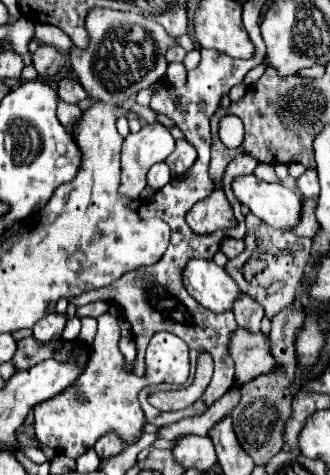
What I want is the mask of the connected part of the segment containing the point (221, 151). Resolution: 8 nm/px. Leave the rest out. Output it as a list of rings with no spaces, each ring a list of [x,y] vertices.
[[[215,114],[211,118],[211,136],[213,136],[213,146],[211,146],[211,178],[219,184],[221,176],[223,176],[223,168],[231,162],[231,158],[239,152],[239,148],[231,150],[227,148],[223,142],[219,142],[219,136],[217,136],[217,122],[219,122],[219,114]]]

